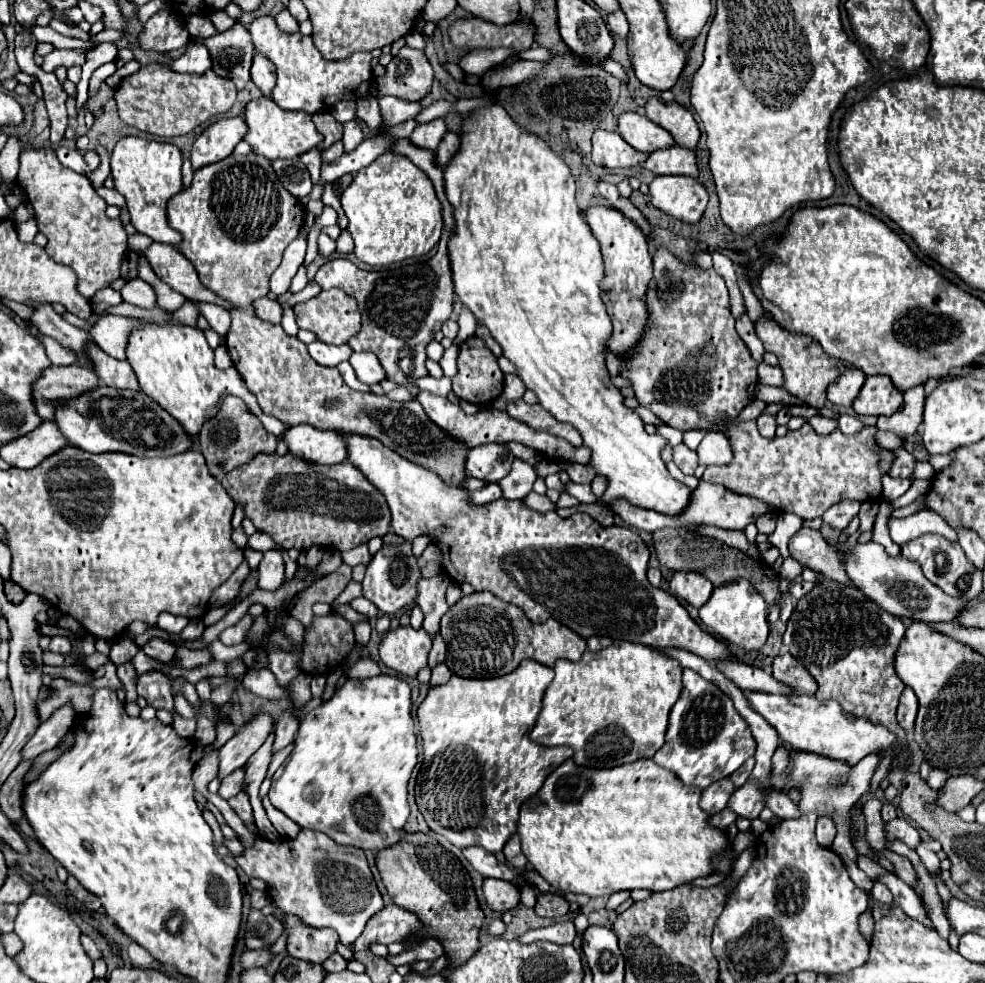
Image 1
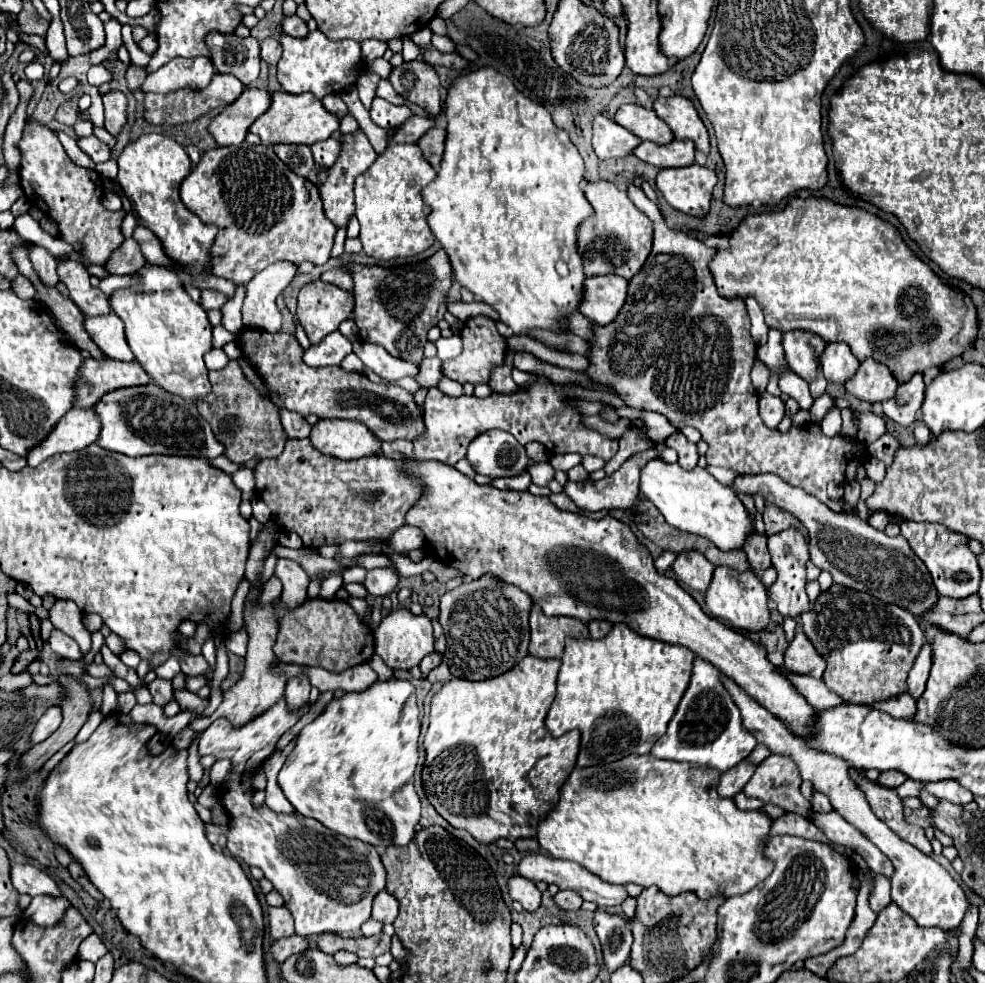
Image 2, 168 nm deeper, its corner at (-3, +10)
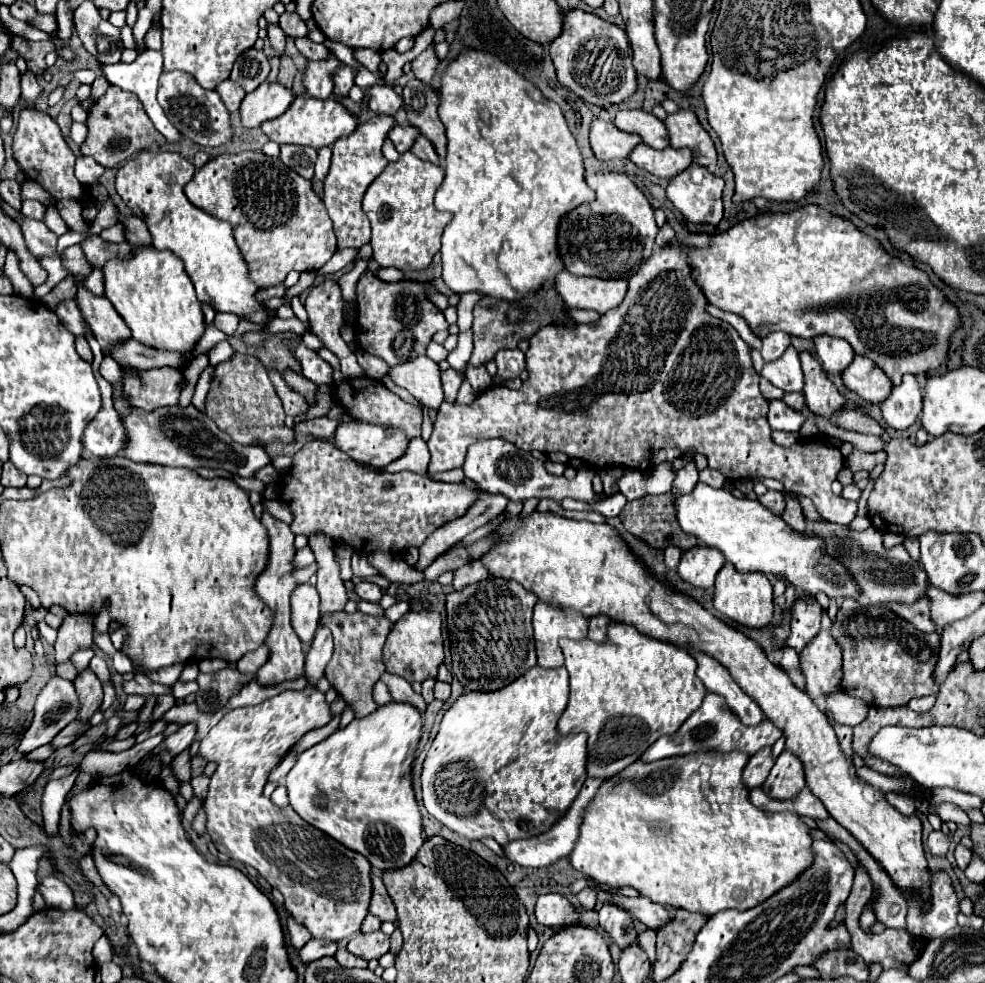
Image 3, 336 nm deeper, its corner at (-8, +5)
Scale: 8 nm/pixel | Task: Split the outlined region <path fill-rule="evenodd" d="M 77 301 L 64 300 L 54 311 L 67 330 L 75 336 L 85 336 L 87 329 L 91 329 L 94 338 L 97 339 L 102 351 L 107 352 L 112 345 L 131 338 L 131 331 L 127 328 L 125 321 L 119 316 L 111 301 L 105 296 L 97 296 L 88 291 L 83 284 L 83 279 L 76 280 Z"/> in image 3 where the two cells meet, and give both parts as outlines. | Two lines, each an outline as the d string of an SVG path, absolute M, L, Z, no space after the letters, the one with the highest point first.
M82 278L76 280L76 285L79 310L104 353L115 343L131 338L131 331L107 297L88 291Z
M64 300L54 311L67 330L75 336L85 336L90 329L87 321L79 310L78 302L75 300Z

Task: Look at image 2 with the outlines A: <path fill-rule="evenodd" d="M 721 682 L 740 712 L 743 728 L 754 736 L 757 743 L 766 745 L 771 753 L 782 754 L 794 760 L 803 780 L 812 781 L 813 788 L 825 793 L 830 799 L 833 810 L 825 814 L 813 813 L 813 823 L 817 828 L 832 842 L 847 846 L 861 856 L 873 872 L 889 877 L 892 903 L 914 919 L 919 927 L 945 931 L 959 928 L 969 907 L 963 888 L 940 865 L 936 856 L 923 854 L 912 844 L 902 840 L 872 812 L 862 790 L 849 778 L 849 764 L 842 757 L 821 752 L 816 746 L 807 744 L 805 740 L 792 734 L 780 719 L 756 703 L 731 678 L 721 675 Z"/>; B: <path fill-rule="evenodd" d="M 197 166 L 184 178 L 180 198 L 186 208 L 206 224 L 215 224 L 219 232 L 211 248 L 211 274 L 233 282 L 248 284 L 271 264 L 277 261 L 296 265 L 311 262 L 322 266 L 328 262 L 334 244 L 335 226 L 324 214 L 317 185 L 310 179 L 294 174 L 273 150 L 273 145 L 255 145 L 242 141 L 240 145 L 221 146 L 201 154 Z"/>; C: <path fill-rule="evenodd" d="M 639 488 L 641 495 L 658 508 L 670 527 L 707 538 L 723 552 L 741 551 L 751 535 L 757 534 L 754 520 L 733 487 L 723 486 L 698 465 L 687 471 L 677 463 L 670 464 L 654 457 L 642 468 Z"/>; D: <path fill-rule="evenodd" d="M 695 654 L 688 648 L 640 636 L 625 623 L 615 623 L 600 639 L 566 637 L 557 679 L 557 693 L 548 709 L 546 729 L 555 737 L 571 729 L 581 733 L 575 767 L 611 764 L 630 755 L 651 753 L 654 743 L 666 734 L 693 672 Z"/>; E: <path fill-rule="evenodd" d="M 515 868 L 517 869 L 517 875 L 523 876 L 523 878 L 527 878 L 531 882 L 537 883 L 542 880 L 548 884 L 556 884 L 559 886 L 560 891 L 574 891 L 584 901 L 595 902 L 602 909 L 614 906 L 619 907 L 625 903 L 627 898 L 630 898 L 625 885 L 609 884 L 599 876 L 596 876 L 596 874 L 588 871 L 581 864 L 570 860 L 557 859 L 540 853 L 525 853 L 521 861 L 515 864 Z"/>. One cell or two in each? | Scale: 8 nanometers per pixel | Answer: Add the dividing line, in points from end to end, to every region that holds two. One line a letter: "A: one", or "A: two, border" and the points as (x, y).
A: two, border (833, 809), (855, 825), (887, 857), (893, 867), (891, 877)
B: one
C: one
D: one
E: one

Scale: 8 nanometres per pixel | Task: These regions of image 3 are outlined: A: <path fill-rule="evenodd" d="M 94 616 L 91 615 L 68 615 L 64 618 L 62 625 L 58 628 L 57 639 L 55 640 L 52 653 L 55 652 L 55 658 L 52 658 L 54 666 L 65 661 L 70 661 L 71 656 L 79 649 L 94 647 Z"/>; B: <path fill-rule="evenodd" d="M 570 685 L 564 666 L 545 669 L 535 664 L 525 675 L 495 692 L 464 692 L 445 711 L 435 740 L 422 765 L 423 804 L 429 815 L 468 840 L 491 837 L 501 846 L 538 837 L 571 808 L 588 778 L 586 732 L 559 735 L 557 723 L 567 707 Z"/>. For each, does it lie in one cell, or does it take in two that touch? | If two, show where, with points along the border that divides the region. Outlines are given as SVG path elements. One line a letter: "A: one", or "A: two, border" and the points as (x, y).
A: one
B: one

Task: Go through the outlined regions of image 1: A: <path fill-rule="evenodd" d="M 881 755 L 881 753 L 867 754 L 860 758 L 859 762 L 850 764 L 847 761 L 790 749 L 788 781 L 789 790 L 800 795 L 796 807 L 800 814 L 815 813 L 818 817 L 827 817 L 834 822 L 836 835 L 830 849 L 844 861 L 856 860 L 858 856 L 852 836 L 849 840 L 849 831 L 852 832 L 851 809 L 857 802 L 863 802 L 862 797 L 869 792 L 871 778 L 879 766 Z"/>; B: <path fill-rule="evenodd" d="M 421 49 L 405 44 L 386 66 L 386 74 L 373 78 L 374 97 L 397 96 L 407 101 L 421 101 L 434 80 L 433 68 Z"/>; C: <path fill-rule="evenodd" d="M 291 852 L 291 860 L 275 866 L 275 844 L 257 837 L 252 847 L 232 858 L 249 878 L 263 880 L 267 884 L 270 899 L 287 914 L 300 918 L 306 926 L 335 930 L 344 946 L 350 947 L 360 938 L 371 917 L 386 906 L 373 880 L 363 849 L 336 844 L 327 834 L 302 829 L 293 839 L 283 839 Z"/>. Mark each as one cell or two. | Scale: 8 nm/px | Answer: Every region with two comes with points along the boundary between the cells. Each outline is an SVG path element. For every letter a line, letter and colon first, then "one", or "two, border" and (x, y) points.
A: one
B: one
C: one

